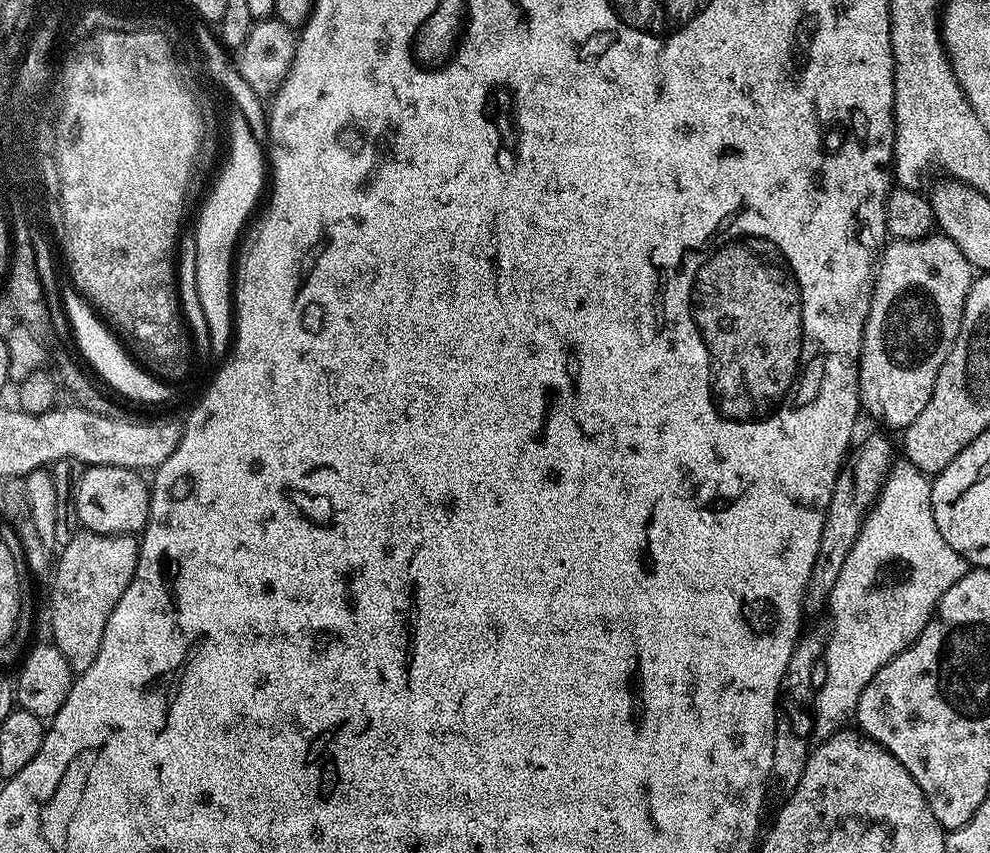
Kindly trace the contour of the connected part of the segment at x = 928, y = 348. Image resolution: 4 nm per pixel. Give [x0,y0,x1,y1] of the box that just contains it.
[860,234,974,430]

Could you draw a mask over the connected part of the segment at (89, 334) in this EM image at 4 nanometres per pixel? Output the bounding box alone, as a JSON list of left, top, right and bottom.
[58,284,170,404]

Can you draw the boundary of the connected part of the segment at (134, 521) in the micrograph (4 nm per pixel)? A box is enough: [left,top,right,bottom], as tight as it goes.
[76,464,149,536]

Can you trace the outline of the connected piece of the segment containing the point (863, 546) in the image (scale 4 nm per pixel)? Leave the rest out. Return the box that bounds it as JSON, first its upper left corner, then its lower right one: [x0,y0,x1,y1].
[816,458,970,742]

